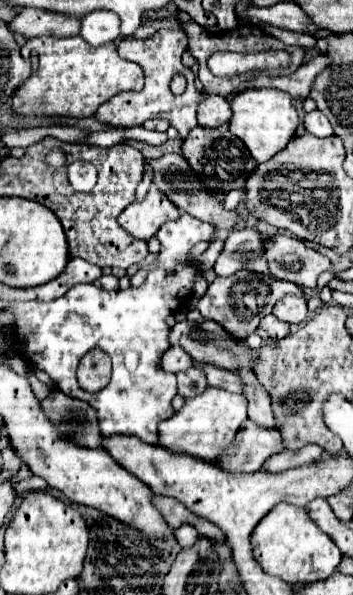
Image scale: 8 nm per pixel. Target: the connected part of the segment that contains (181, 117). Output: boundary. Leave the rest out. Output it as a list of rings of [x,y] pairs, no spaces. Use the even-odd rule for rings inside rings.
[[[159,29],[155,35],[147,39],[133,39],[133,37],[123,37],[119,43],[119,53],[125,61],[137,63],[143,73],[145,73],[145,87],[139,93],[119,93],[119,97],[109,99],[105,105],[97,109],[93,115],[99,123],[105,123],[115,129],[131,129],[131,127],[141,127],[147,119],[167,119],[179,135],[185,139],[187,133],[197,127],[197,105],[203,101],[201,91],[195,89],[193,85],[193,71],[187,69],[181,63],[181,55],[185,51],[185,33],[181,29]],[[175,75],[183,75],[187,79],[187,89],[183,95],[173,95],[169,89],[169,83]]]

